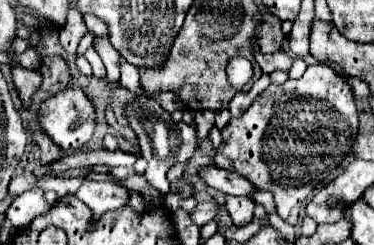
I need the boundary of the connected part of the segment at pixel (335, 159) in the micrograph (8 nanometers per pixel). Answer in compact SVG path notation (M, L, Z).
M312 64L302 78L288 80L284 88L282 84L270 84L260 96L256 96L252 106L240 118L232 118L222 128L222 144L216 150L214 164L218 168L238 172L260 190L270 190L276 200L278 216L288 224L296 224L302 202L330 172L334 172L344 162L354 146L356 134L358 108L354 102L352 86L342 74L334 72L330 66Z

